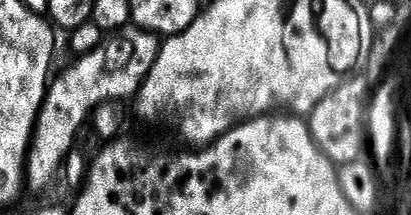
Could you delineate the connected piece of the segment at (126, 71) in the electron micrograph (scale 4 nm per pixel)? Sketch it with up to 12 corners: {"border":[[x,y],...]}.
{"border":[[130,26],[47,89],[27,184],[62,175],[101,104],[136,97],[162,41]]}

